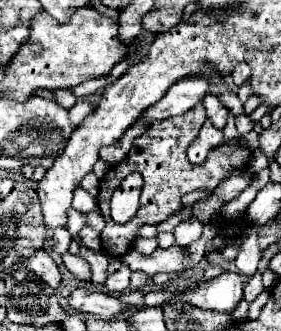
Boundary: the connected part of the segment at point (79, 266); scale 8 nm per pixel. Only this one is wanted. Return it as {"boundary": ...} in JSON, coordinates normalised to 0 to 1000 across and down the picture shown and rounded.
{"boundary":[[[270,773],[263,779],[221,779],[221,798],[235,804],[235,816],[285,852],[320,852],[327,846],[327,828],[320,828],[320,804],[299,779]]]}

